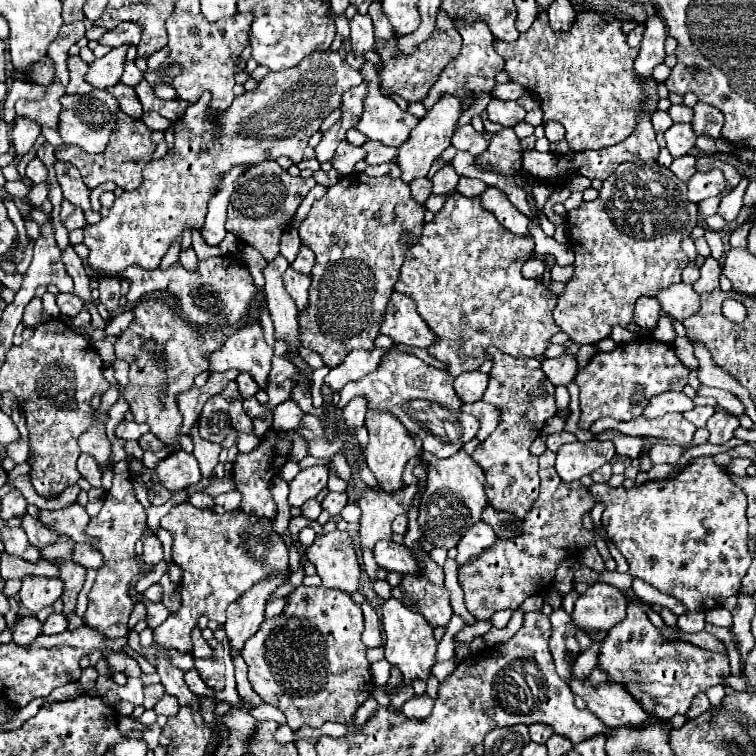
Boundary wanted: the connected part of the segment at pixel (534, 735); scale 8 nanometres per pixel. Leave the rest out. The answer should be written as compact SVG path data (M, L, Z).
M532 724L528 726L528 730L530 730L530 738L538 744L544 744L552 736L552 728L548 728L546 724Z

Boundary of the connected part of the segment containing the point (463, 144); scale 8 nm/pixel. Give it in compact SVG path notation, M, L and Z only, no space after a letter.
M470 124L468 126L462 126L460 130L454 132L450 144L456 148L456 150L464 150L464 152L470 152L472 156L478 156L482 154L488 144L490 144L490 134L478 134Z

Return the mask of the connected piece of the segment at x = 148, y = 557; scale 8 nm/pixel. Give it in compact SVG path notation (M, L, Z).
M152 534L144 538L144 548L142 548L142 572L150 572L158 562L162 560L162 544L160 540Z

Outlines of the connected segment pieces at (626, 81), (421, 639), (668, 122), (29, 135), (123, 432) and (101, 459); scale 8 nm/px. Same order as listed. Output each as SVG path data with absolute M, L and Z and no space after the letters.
M578 12L568 32L554 32L546 16L540 16L518 40L496 40L494 48L506 60L504 70L510 80L538 96L544 120L562 122L566 140L574 152L600 150L628 138L636 126L636 116L642 112L644 96L648 96L648 114L656 110L656 80L636 84L632 64L638 48L626 44L622 20L612 12Z
M390 598L382 606L382 628L386 634L386 644L384 644L386 660L400 668L404 682L410 684L414 678L428 680L430 668L434 666L436 660L436 640L432 628L428 628L428 622L420 614L402 606L398 600Z
M656 110L652 114L652 126L654 126L654 132L666 132L672 126L672 118L666 112Z
M16 116L16 122L14 122L12 134L10 134L12 144L16 148L16 156L24 156L32 148L32 144L36 142L38 134L40 134L40 124L34 124L22 116Z
M120 422L116 426L116 436L122 440L138 440L148 432L148 424L136 424L136 422Z
M92 424L78 440L82 452L90 454L98 464L110 464L110 442L104 432L104 424Z

